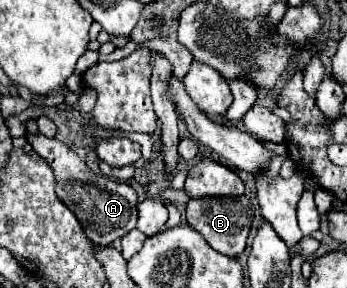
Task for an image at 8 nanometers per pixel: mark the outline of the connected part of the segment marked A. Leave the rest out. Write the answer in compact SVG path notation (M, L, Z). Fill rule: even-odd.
M34 133L28 135L28 143L32 145L34 153L38 153L42 159L46 159L46 163L50 163L56 177L56 197L62 199L62 203L66 203L66 207L76 215L86 237L96 247L108 247L114 239L120 239L136 227L138 195L128 183L96 175L68 145L58 139Z

